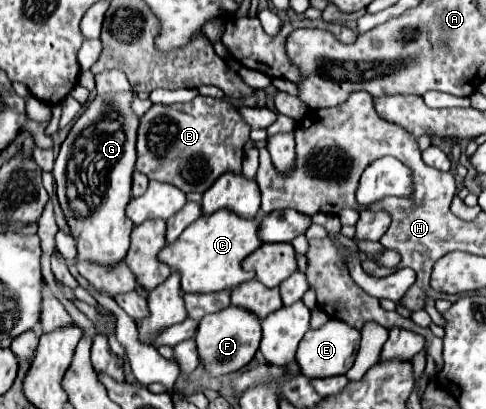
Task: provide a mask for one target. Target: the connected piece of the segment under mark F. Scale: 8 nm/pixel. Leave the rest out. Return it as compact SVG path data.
M228 305L224 311L204 315L204 319L198 325L198 333L196 333L198 355L202 359L202 365L206 367L206 371L212 377L236 373L238 369L248 365L252 361L254 353L258 351L260 339L262 339L260 319L254 313L250 313L248 309L236 307L236 305Z

